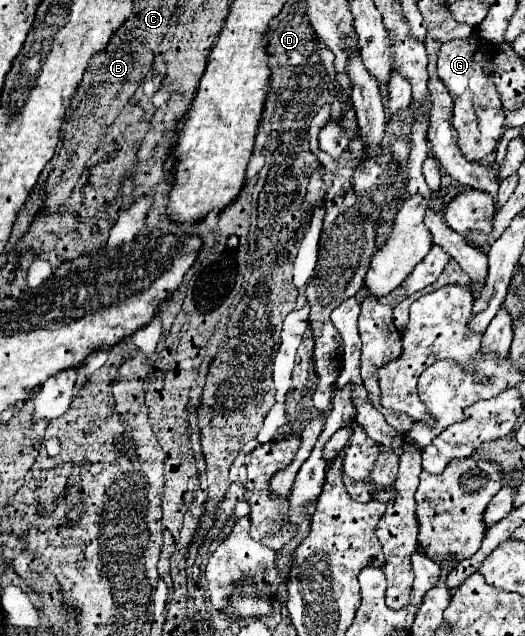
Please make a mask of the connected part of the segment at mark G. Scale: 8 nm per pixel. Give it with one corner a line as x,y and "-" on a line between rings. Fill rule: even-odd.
474,33
474,41
448,41
438,53
438,77
454,99
452,127
458,131
458,149
468,161
480,161
486,155
494,153
504,127
498,91
492,79
484,77
482,73
482,49
494,51
496,47
488,41
482,41
482,37

